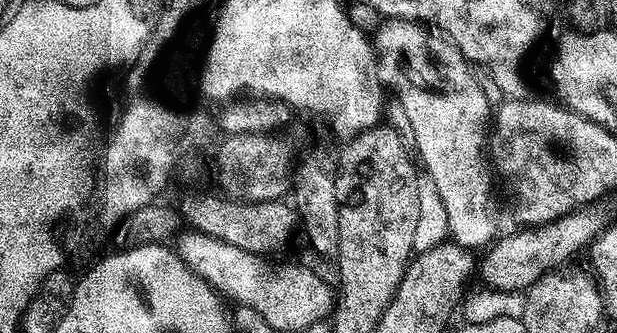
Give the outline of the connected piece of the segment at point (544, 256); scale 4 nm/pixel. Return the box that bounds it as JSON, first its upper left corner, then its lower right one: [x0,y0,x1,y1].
[478,213,598,292]

